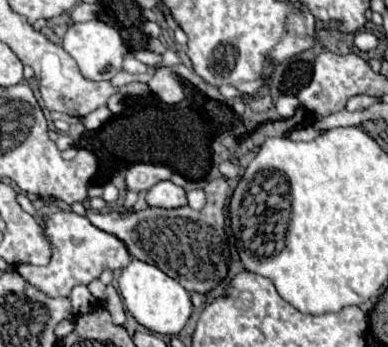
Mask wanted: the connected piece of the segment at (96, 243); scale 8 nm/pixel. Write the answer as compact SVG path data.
M61 211L49 217L43 217L43 231L53 243L53 257L51 263L45 267L35 265L19 265L17 271L37 289L43 289L49 297L69 297L71 289L79 283L89 285L93 279L101 275L105 267L109 269L123 269L131 263L133 255L127 251L127 245L107 233L97 229L87 217L79 217L73 211Z

